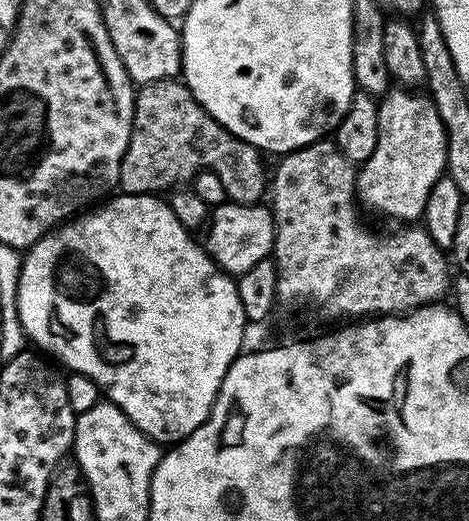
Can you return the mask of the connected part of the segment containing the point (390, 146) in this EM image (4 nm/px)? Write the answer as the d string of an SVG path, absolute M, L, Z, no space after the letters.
M408 88L389 89L379 103L378 145L356 176L359 205L365 211L373 210L384 218L393 218L396 224L412 224L423 219L426 196L430 196L430 188L434 188L436 181L445 177L448 164L442 116L438 116L431 98L419 98L416 94L419 93Z

